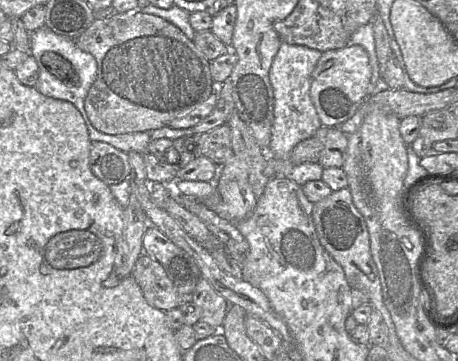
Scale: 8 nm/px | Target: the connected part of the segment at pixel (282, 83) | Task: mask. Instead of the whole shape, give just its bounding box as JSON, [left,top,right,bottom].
[268,43,323,159]

